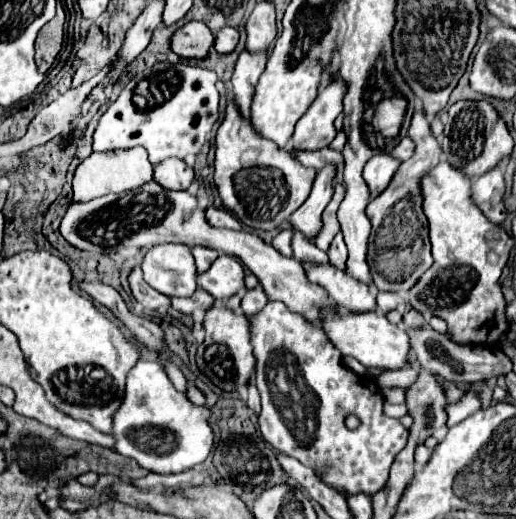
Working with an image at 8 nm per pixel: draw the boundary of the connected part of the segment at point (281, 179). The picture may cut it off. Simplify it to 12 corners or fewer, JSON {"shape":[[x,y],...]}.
{"shape":[[226,106],[214,182],[256,230],[304,204],[314,168]]}

